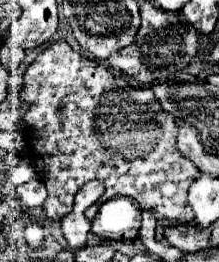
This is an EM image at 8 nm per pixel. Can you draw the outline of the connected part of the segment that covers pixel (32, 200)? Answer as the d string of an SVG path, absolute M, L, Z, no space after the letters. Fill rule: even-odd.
M33 178L29 180L27 184L19 186L17 188L17 194L23 202L25 208L31 208L31 206L41 206L41 202L47 198L47 190L45 190L45 184L39 180L39 178Z

